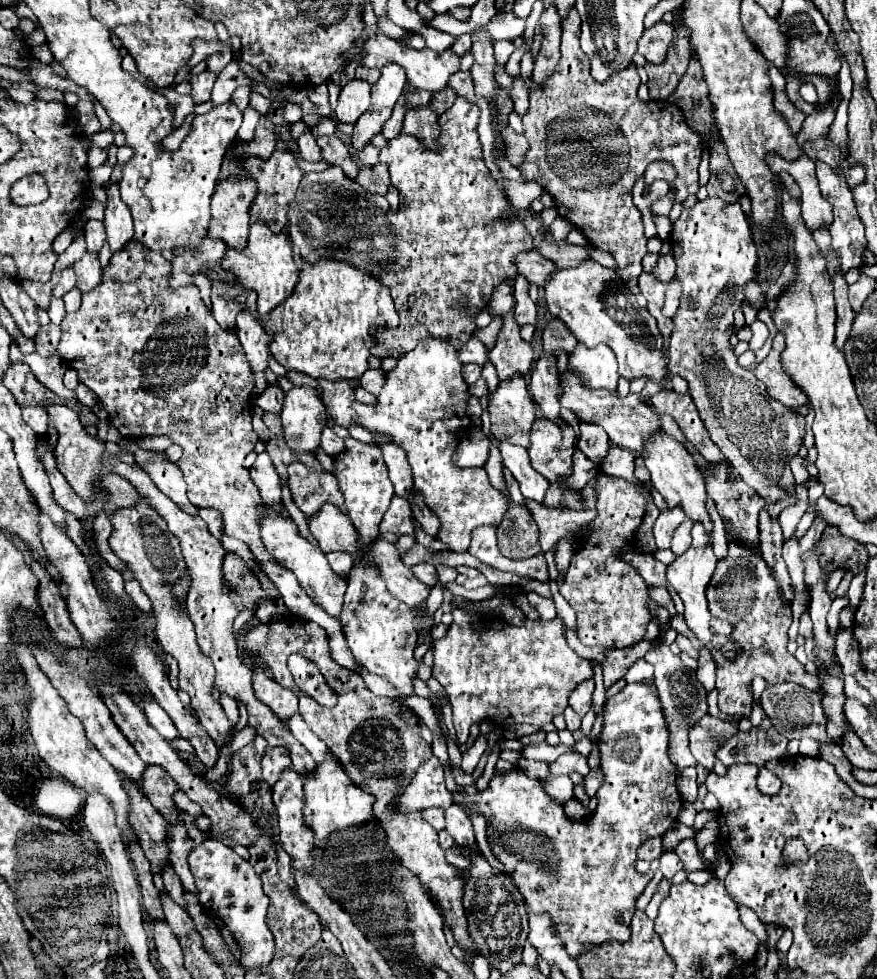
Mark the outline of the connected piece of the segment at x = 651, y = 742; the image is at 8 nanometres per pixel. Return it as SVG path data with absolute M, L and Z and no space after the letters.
M636 682L636 684L628 684L620 694L612 696L606 700L604 704L604 728L602 728L602 734L600 734L600 740L598 740L598 748L600 748L600 754L602 754L602 764L600 768L606 770L606 774L614 774L614 780L612 778L606 778L604 784L600 786L600 792L598 792L598 808L590 814L590 818L582 820L582 822L574 822L570 820L566 814L564 814L564 808L560 802L556 802L554 798L550 798L546 794L546 790L542 788L540 780L532 780L528 778L522 770L514 768L514 770L508 770L508 772L494 772L494 776L490 778L490 784L486 790L482 792L476 792L476 794L464 794L464 792L452 792L452 798L454 802L464 808L464 810L476 810L480 812L486 822L488 822L488 846L492 848L492 854L504 864L504 870L510 874L510 878L514 880L516 888L520 890L520 894L524 896L524 902L526 902L526 908L532 912L532 914L548 914L550 920L552 920L552 928L554 932L558 934L558 938L562 940L564 948L568 950L570 958L580 958L582 952L588 952L608 940L626 940L630 938L630 918L636 910L636 900L638 896L644 892L646 884L652 880L654 872L646 872L646 874L640 874L636 872L634 868L634 860L636 860L636 850L648 840L648 838L654 838L654 836L662 836L678 818L678 812L682 808L682 796L680 792L676 790L676 768L672 764L672 760L668 758L668 734L666 734L666 722L662 722L662 706L658 706L658 694L654 690L654 684L648 684L648 682Z

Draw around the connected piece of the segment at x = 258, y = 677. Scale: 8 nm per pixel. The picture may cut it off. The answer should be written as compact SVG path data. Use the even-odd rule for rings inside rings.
M252 660L250 666L252 666L254 694L266 706L270 706L278 714L278 718L290 718L290 714L298 710L298 696L292 690L284 690L282 686L278 686L278 682L270 680L264 664L260 664L258 660Z

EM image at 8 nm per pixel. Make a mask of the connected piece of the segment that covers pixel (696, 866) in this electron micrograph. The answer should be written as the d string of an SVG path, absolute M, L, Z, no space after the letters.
M692 838L682 840L682 842L674 848L674 852L676 852L676 854L678 854L678 858L682 860L682 864L684 864L684 870L686 870L686 872L704 870L704 864L702 864L702 860L700 860L700 856L698 856L698 850L696 850L696 844L694 844L694 840L692 840Z

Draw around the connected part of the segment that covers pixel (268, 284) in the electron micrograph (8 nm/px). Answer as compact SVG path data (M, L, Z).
M264 222L250 224L250 236L242 254L228 254L228 260L222 260L222 268L238 276L240 284L246 288L254 288L258 294L258 312L266 316L274 306L278 306L290 290L294 290L294 282L298 282L298 264L294 260L292 242L286 234L274 234Z

